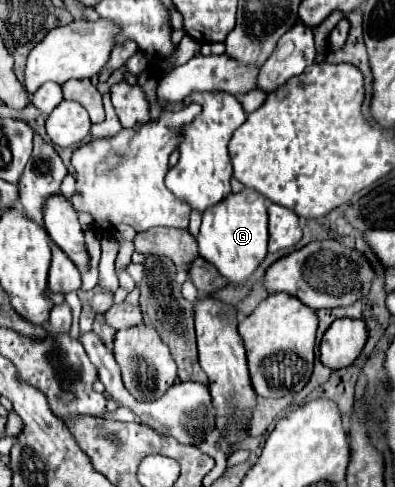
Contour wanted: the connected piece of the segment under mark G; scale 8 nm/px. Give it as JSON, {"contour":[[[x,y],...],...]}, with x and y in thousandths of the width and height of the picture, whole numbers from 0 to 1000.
{"contour":[[[620,386],[605,398],[580,398],[570,415],[554,415],[554,423],[534,423],[529,431],[519,431],[499,501],[504,526],[534,538],[580,587],[615,587],[676,522],[671,407],[661,407],[661,398],[651,398],[646,390]]]}

